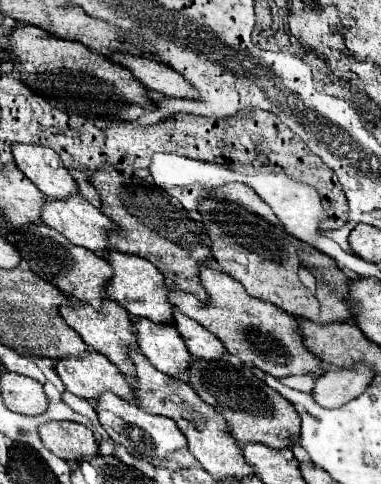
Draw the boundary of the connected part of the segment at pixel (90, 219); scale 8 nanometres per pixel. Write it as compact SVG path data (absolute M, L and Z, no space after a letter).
M80 194L68 198L68 200L48 200L48 204L44 204L44 212L42 212L42 222L50 228L54 228L56 232L60 232L66 240L70 240L72 244L80 246L80 248L88 248L92 252L96 252L96 256L100 258L108 258L108 252L112 250L110 242L108 242L108 234L112 230L116 230L116 224L106 218L96 206L92 206L86 198L82 198Z

